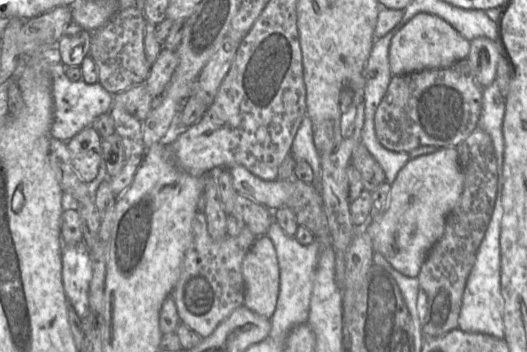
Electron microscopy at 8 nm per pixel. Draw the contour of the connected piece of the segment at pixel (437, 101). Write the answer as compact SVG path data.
M467 59L453 65L392 75L374 117L375 134L388 150L411 152L420 146L456 148L478 129L483 89L474 79Z

